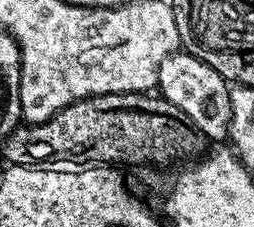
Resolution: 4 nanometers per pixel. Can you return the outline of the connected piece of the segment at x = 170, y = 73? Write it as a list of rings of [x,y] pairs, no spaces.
[[[185,51],[174,53],[160,65],[157,88],[168,103],[184,111],[190,124],[202,134],[203,138],[210,140],[211,137],[212,140],[218,141],[214,143],[227,140],[230,132],[231,86],[225,77],[221,77],[212,67],[208,67],[208,63],[196,59]]]

